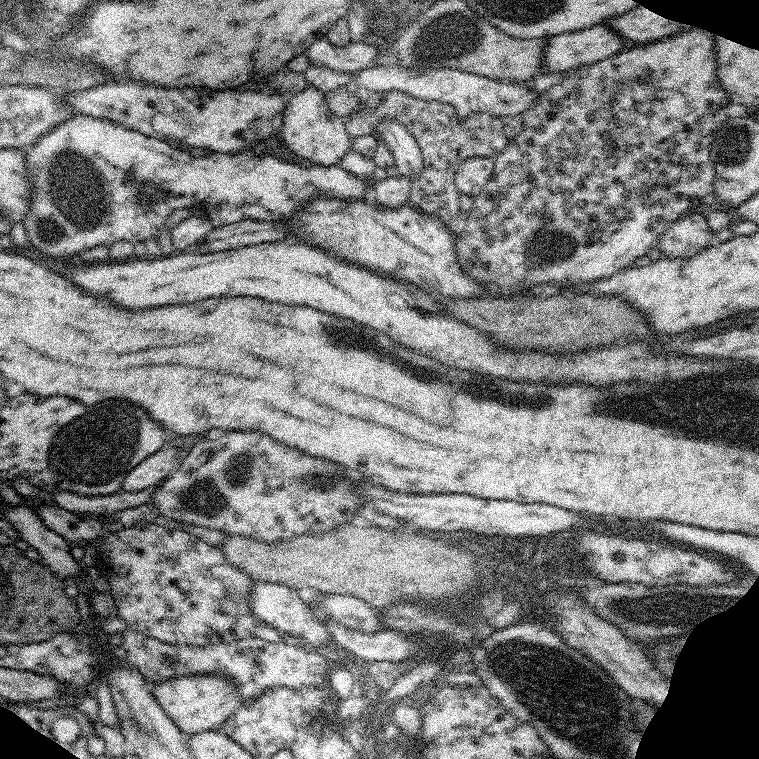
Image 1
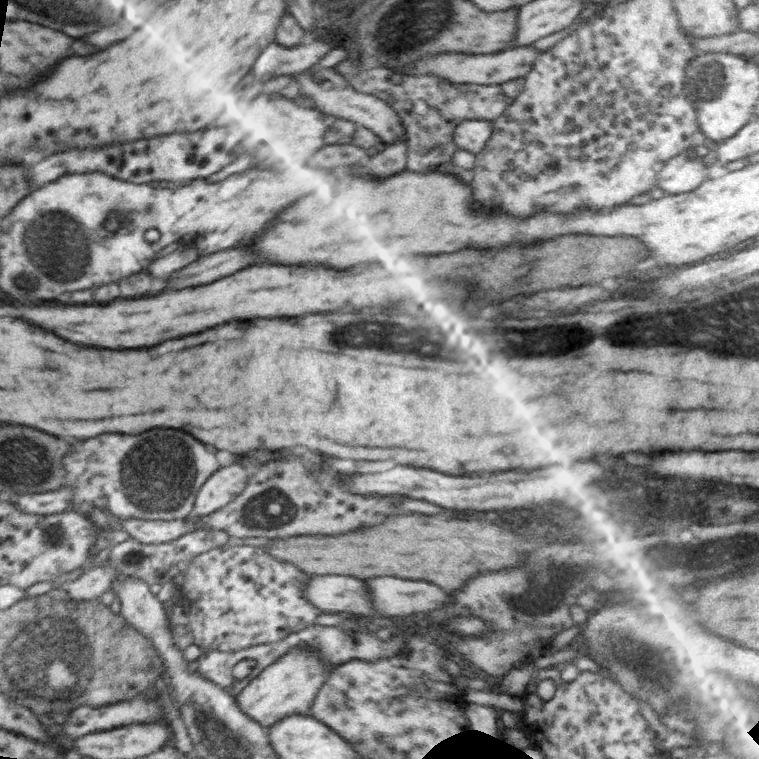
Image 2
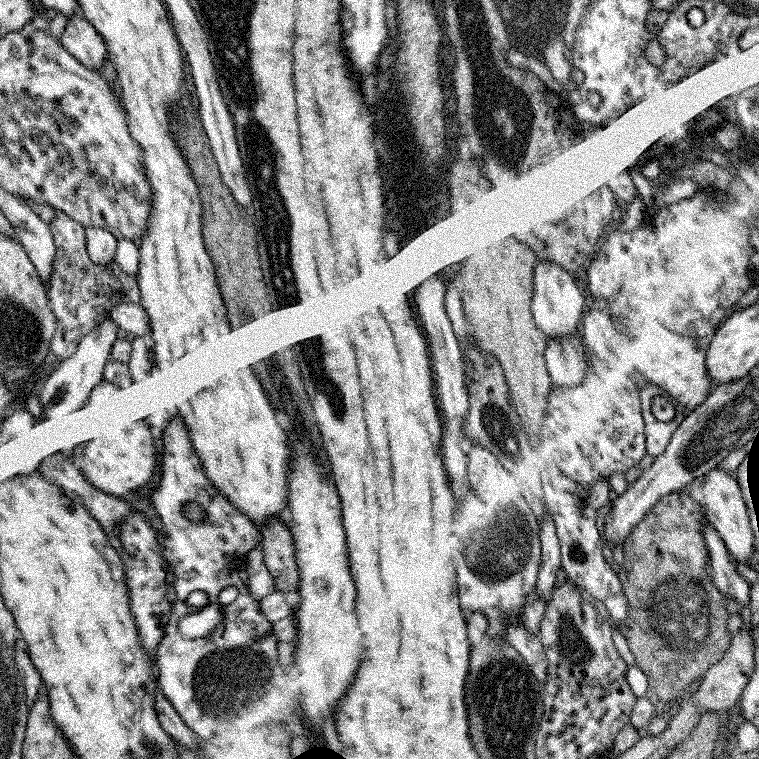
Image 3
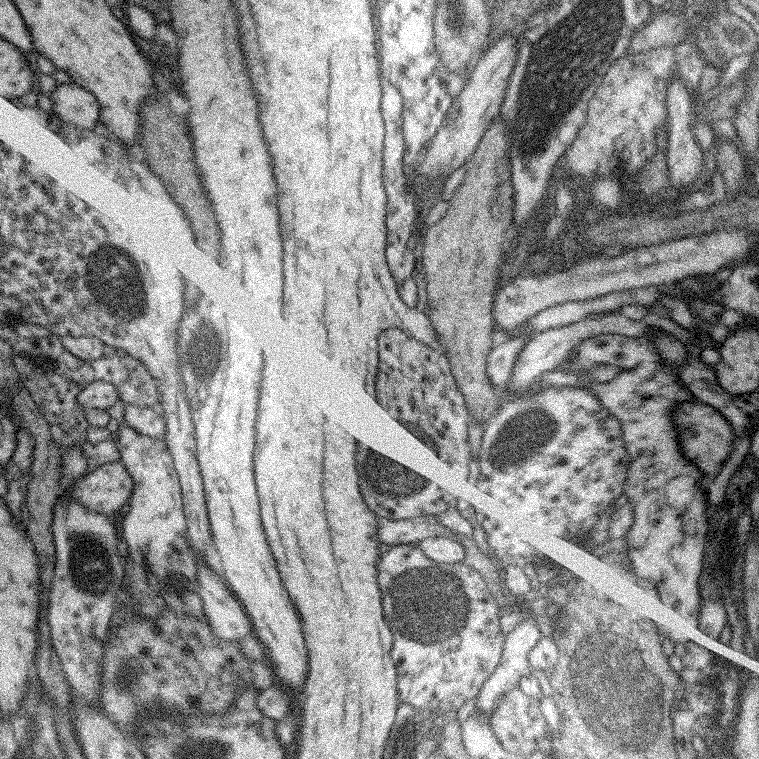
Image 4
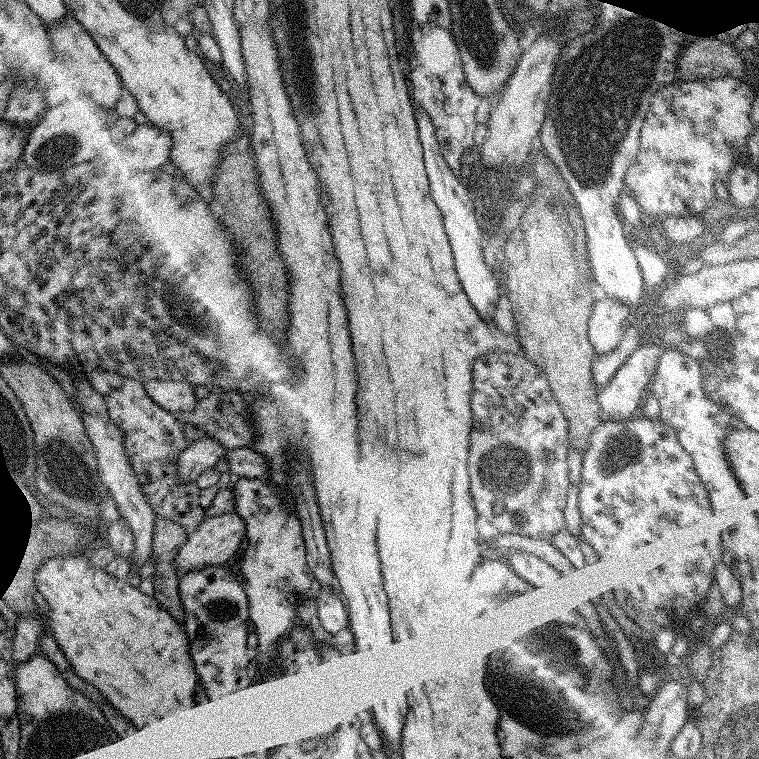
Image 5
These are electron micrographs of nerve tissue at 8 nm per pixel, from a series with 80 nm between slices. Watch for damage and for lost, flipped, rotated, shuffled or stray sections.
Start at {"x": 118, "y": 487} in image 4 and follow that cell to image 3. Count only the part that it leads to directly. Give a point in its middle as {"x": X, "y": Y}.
{"x": 120, "y": 456}

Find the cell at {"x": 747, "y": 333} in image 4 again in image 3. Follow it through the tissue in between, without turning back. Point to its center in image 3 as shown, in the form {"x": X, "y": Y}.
{"x": 744, "y": 339}

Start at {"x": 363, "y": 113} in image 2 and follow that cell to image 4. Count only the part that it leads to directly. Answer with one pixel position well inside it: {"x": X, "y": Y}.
{"x": 101, "y": 395}

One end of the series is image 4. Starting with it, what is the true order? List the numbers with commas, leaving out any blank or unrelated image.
4, 5, 1, 2, 3

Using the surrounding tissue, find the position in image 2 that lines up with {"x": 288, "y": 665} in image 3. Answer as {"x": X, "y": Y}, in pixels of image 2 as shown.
{"x": 72, "y": 293}

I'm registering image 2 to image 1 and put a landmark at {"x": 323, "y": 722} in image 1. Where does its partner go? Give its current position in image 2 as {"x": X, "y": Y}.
{"x": 421, "y": 701}

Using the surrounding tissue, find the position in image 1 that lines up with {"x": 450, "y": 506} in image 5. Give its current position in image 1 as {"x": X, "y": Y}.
{"x": 232, "y": 402}

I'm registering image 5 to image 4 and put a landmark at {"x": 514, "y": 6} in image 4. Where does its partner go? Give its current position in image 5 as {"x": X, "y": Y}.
{"x": 540, "y": 24}

